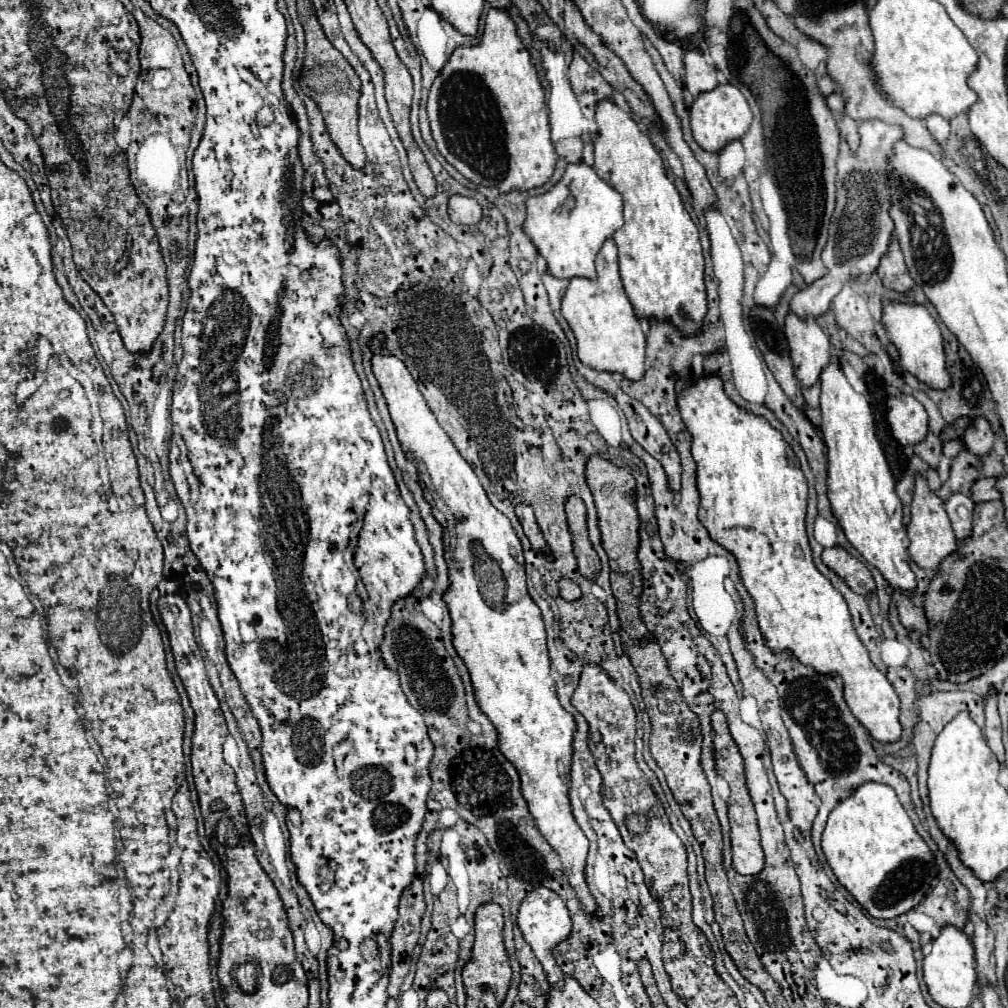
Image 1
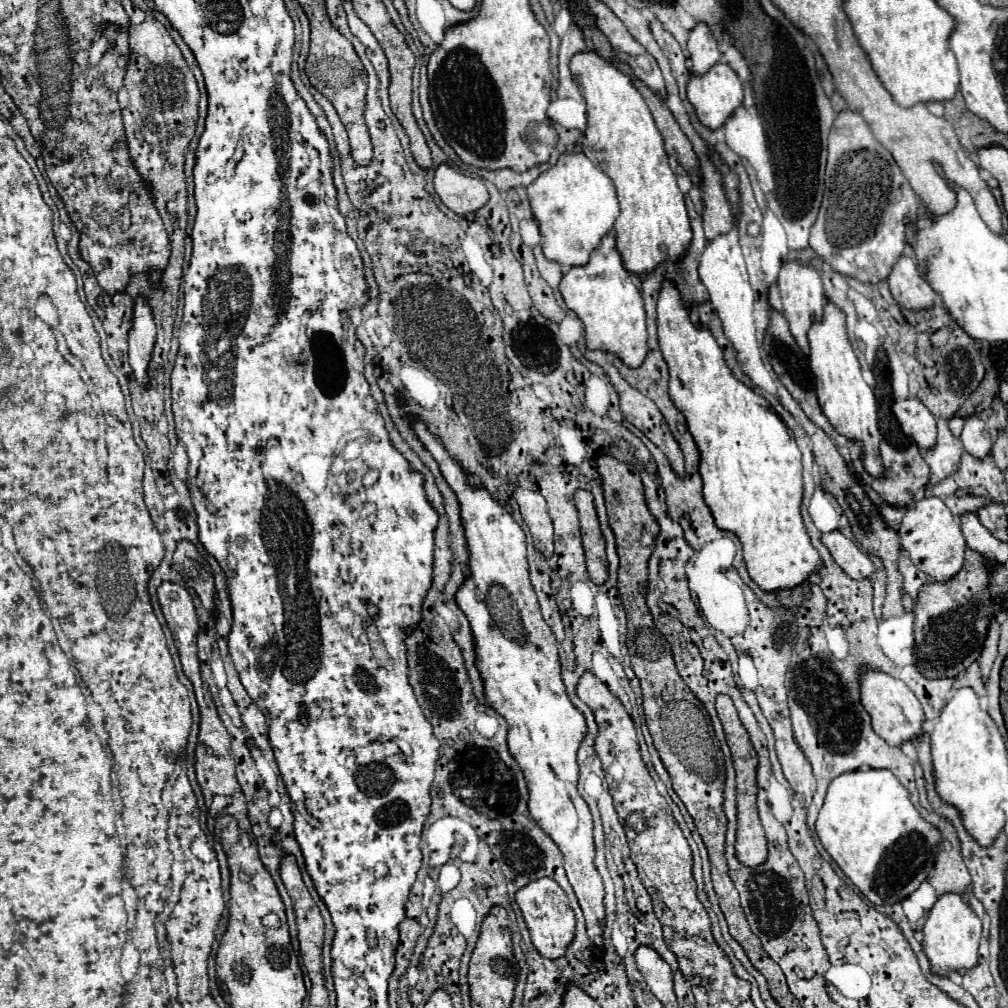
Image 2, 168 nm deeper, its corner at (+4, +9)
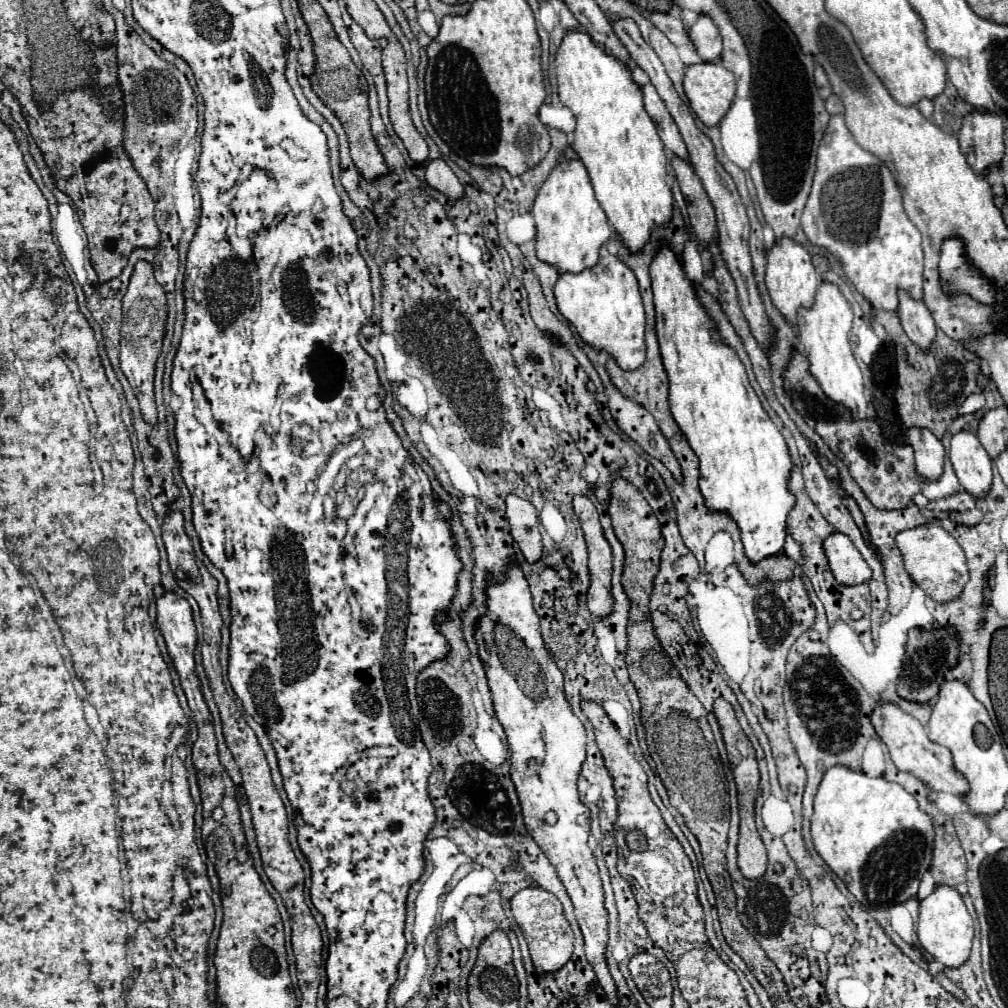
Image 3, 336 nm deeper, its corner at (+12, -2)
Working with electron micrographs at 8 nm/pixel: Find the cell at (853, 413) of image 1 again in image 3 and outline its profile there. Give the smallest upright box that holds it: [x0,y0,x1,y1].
[798,281,866,419]

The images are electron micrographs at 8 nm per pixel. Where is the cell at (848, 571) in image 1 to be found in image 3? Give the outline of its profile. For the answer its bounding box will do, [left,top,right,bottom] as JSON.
[824,533,872,585]

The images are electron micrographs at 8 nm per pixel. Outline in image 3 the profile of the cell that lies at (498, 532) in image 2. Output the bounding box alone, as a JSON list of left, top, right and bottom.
[476,563,618,1007]

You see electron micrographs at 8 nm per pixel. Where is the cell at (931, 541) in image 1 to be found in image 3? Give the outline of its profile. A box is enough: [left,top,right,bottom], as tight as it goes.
[896,525,968,603]

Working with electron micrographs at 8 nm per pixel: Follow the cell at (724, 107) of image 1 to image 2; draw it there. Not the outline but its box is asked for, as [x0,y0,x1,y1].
[688,64,744,128]

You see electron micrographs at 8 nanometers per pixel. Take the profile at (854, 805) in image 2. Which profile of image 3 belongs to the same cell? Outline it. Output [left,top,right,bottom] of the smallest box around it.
[812,765,934,909]

